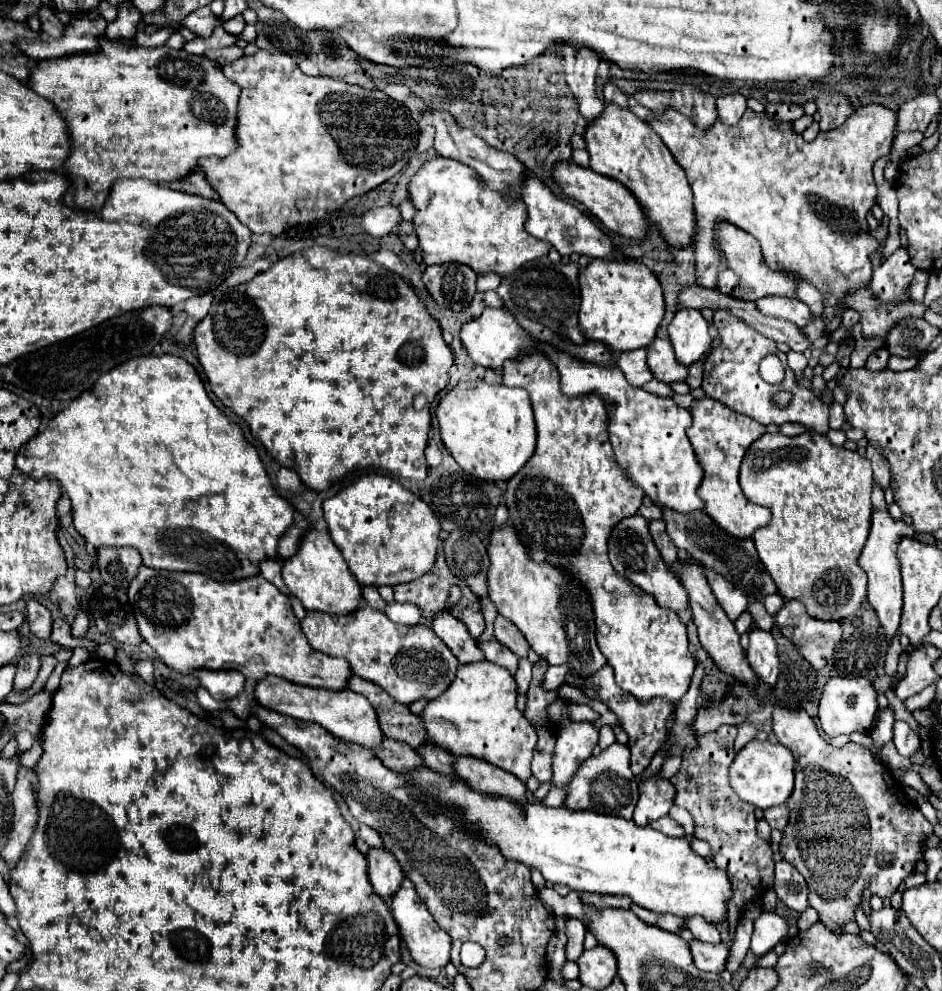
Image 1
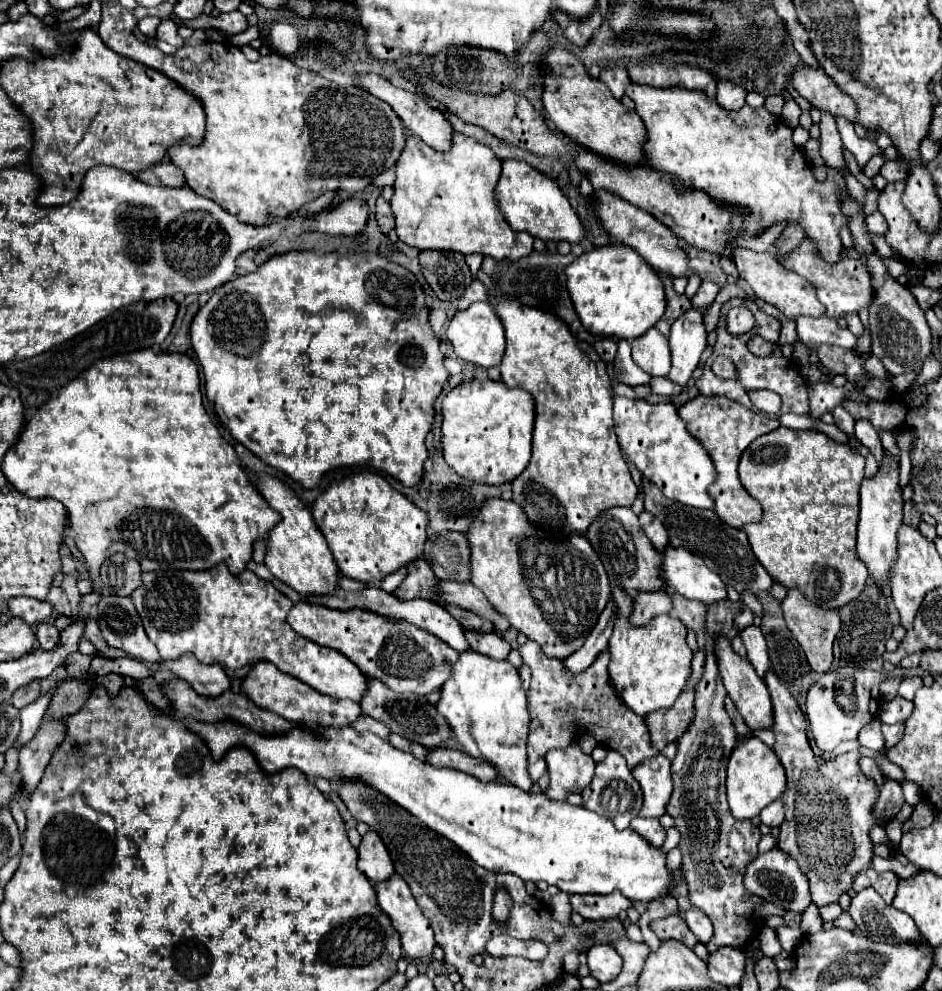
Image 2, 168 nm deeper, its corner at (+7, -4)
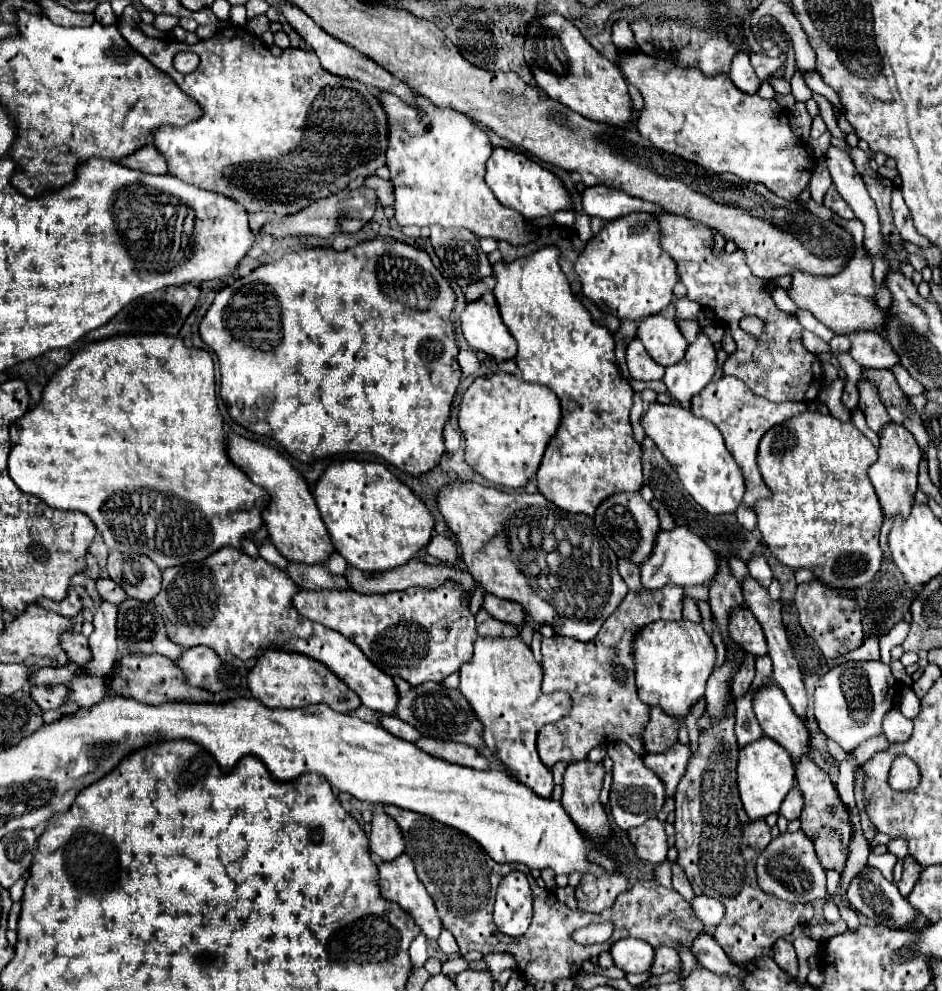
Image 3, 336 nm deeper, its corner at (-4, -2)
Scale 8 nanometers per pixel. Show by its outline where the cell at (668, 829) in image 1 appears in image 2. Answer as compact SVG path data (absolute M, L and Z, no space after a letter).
M633 818L629 826L653 846L661 846L665 842L665 828L659 824L657 818Z

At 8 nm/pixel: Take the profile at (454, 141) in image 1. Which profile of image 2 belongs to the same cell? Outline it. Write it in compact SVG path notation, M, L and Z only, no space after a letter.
M365 74L365 76L357 78L357 84L359 84L361 88L365 88L367 92L371 92L373 96L381 98L383 102L387 102L387 104L395 110L395 114L401 118L401 124L403 124L411 134L421 136L421 140L427 142L427 146L431 146L433 150L449 150L449 146L453 144L453 134L455 134L455 130L453 130L451 122L447 120L447 116L445 116L443 112L439 112L437 108L431 108L431 106L429 106L425 100L421 100L417 94L411 94L411 92L407 92L407 90L401 90L401 88L393 86L389 80L377 76L377 74Z

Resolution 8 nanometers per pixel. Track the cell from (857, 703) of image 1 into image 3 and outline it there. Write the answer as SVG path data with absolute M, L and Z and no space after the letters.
M880 660L852 662L850 666L842 664L820 676L814 692L814 716L818 720L818 728L846 752L850 752L856 748L856 744L882 734L882 718L892 708L894 696L896 680L888 664L882 664Z

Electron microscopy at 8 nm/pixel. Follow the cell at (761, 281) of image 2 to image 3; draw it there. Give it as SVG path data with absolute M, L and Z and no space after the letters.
M833 215L831 221L850 232L856 246L854 260L848 262L844 272L836 276L810 276L804 272L792 274L792 288L788 296L796 302L798 308L810 310L826 328L834 334L852 334L852 332L884 332L888 320L892 318L890 310L882 310L876 304L876 284L872 276L872 262L863 249L864 226L857 218L846 220Z

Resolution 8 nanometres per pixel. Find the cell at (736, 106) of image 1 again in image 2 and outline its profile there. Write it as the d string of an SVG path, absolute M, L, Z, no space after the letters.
M721 80L717 86L717 104L727 112L739 110L745 104L745 96L747 92L741 86L735 86L727 80Z

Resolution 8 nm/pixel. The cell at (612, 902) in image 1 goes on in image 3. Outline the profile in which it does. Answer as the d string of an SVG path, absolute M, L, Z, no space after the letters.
M584 874L576 886L578 908L584 912L600 914L604 908L610 908L618 894L628 890L628 880L622 874L612 876L588 876Z

